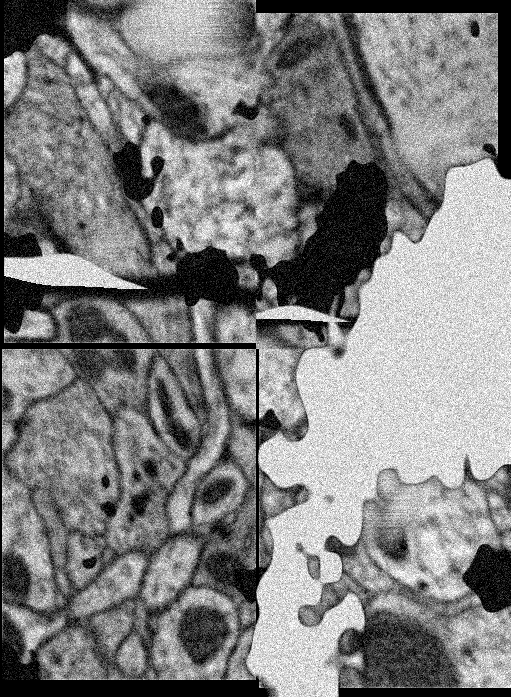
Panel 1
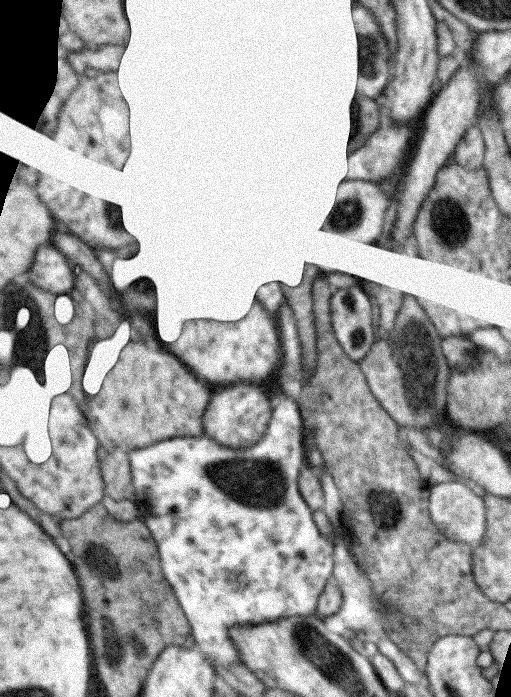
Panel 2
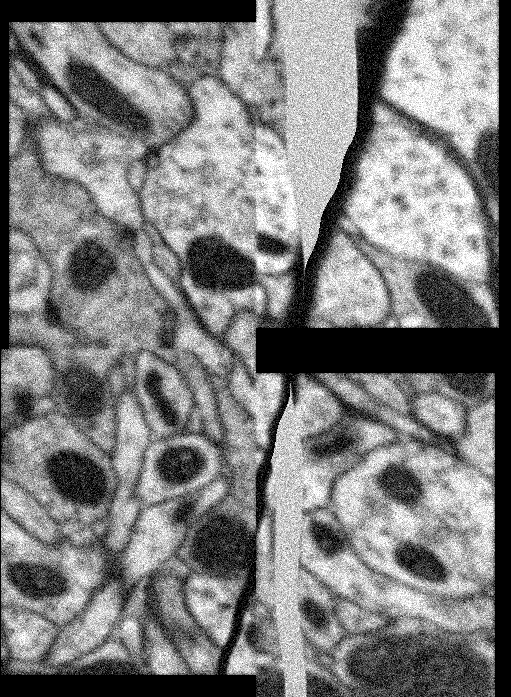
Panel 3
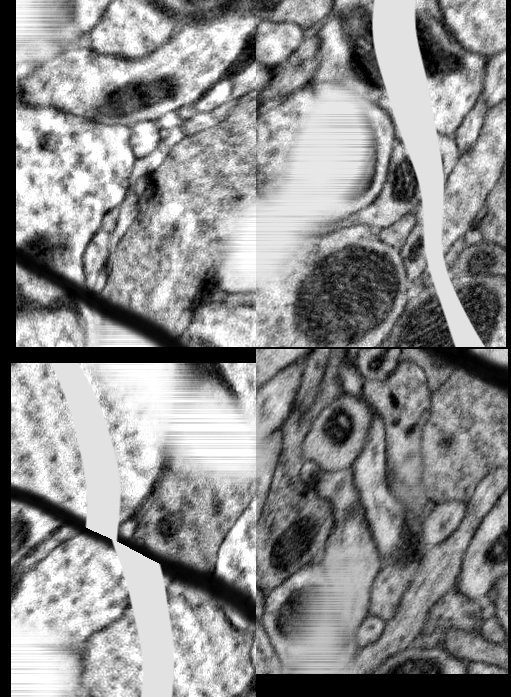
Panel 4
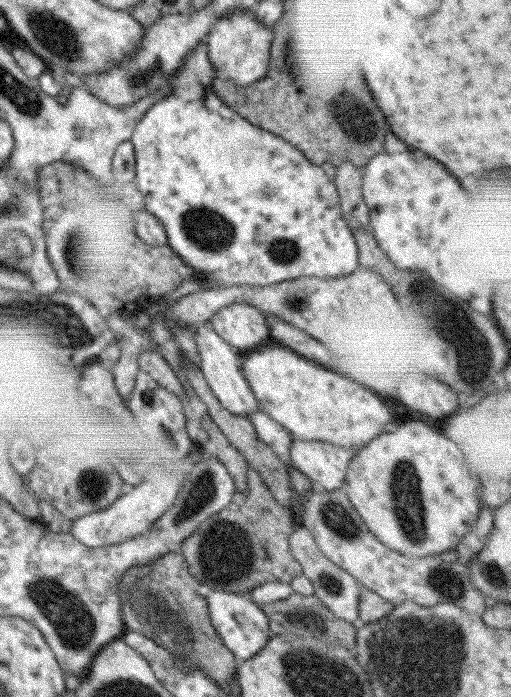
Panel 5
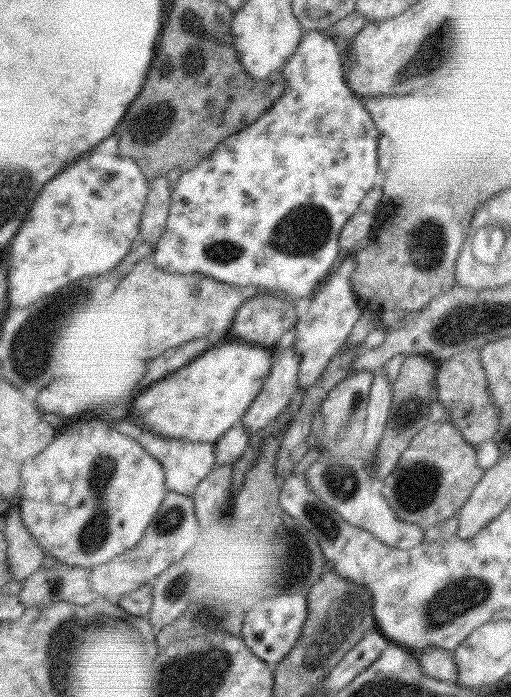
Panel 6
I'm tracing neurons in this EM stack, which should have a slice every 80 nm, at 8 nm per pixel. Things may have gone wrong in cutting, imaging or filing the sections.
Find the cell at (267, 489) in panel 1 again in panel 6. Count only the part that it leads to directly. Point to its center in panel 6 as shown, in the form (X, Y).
(173, 592)

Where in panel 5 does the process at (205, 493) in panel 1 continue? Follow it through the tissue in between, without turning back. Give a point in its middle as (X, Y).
(130, 515)

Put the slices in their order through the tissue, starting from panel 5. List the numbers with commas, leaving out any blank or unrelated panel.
5, 6, 3, 2, 4, 1

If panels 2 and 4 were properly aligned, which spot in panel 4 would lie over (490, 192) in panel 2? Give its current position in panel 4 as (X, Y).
(478, 475)

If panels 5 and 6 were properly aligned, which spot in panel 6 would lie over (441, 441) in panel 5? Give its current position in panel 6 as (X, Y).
(69, 441)

